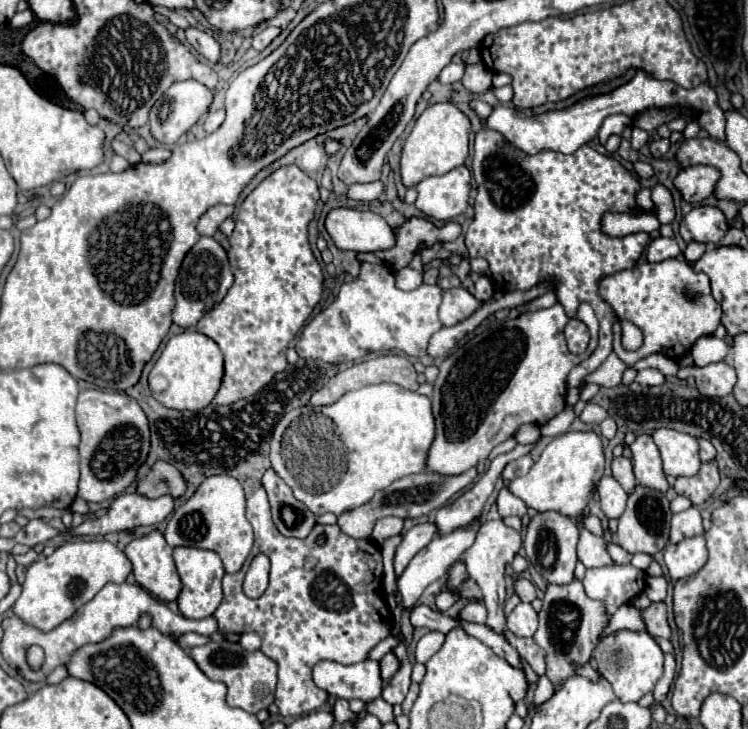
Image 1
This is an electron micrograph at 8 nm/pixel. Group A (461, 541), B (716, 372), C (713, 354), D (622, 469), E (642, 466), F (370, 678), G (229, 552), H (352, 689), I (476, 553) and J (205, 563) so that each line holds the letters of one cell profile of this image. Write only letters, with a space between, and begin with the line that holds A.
A
B
C
D
E
F H
G
I
J

